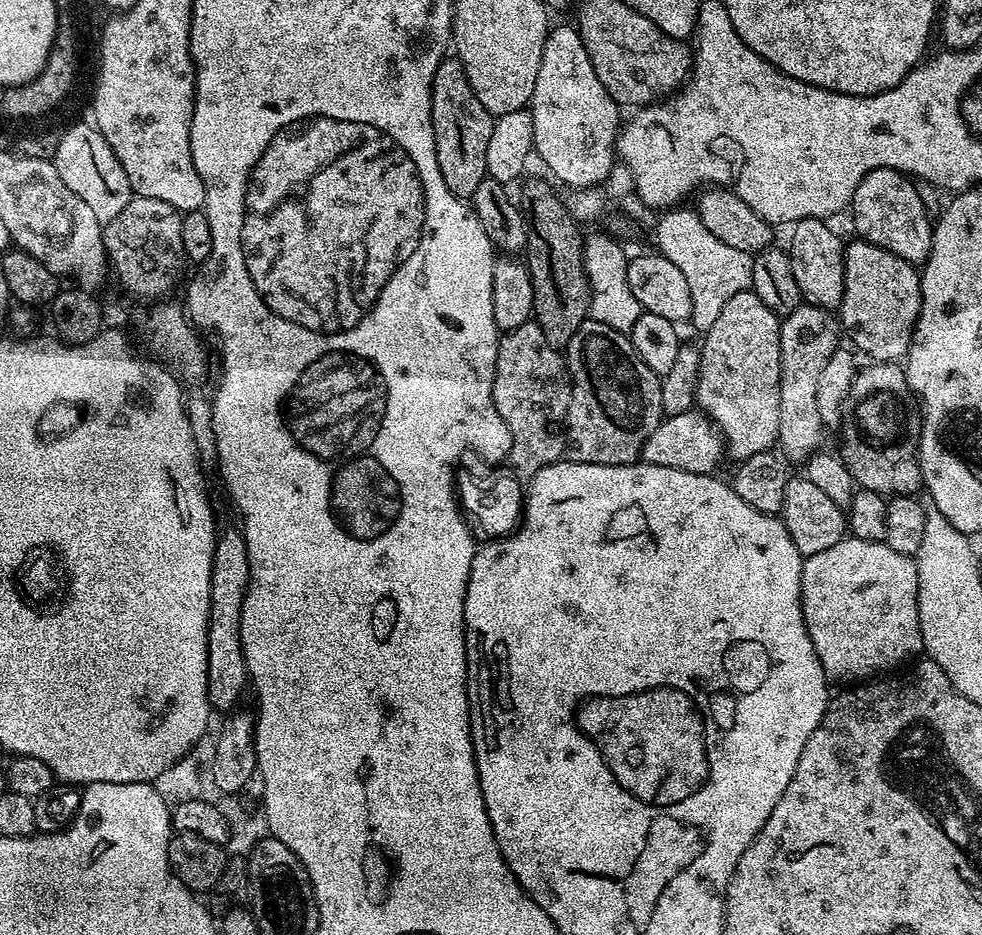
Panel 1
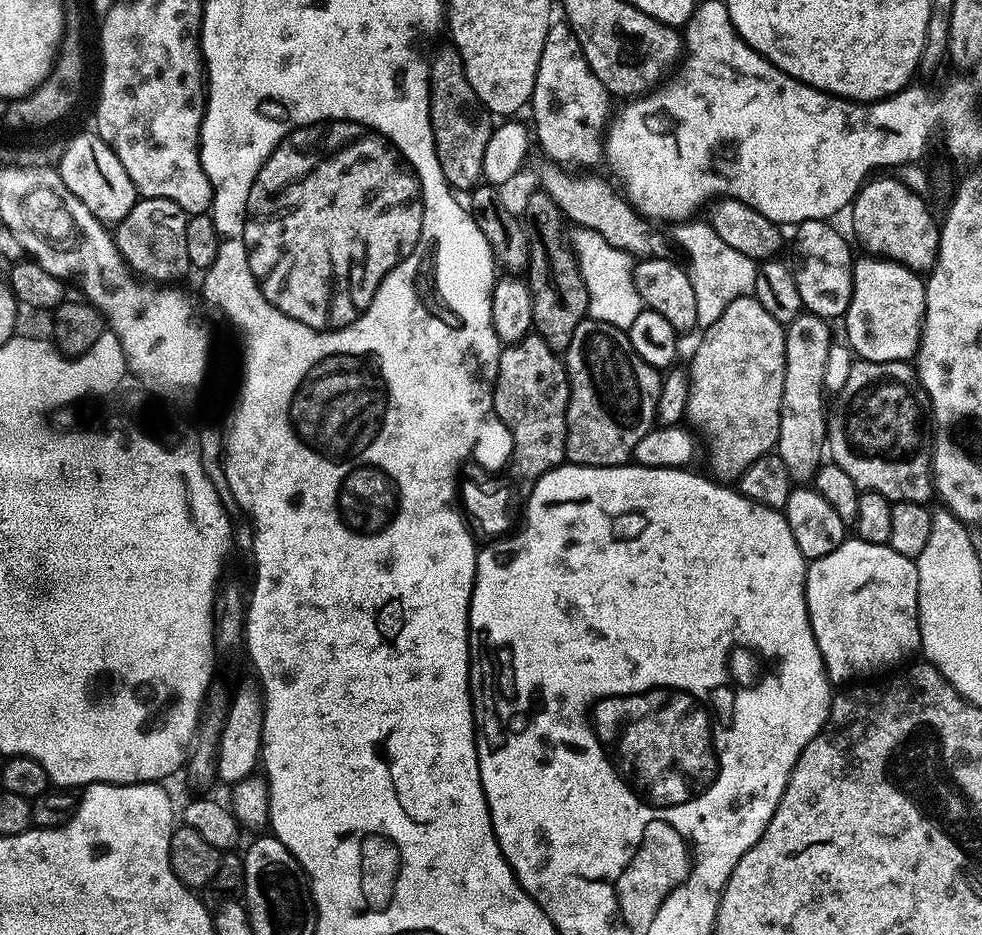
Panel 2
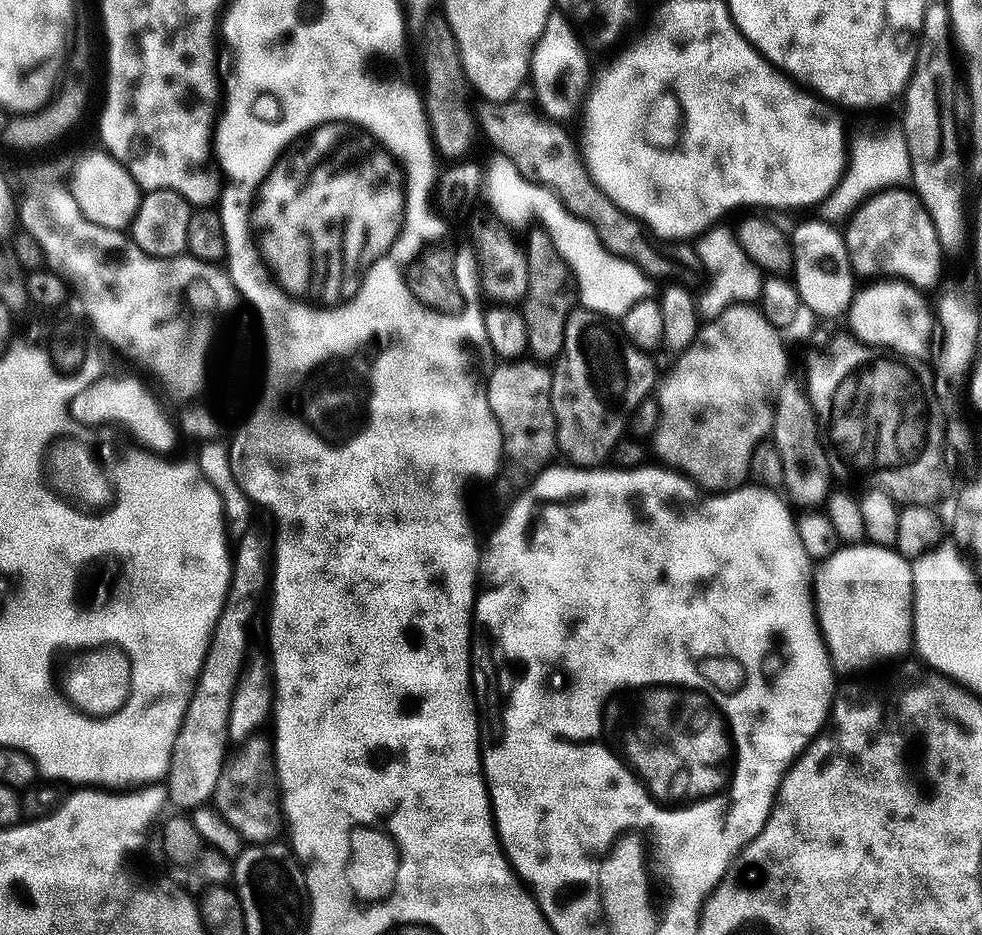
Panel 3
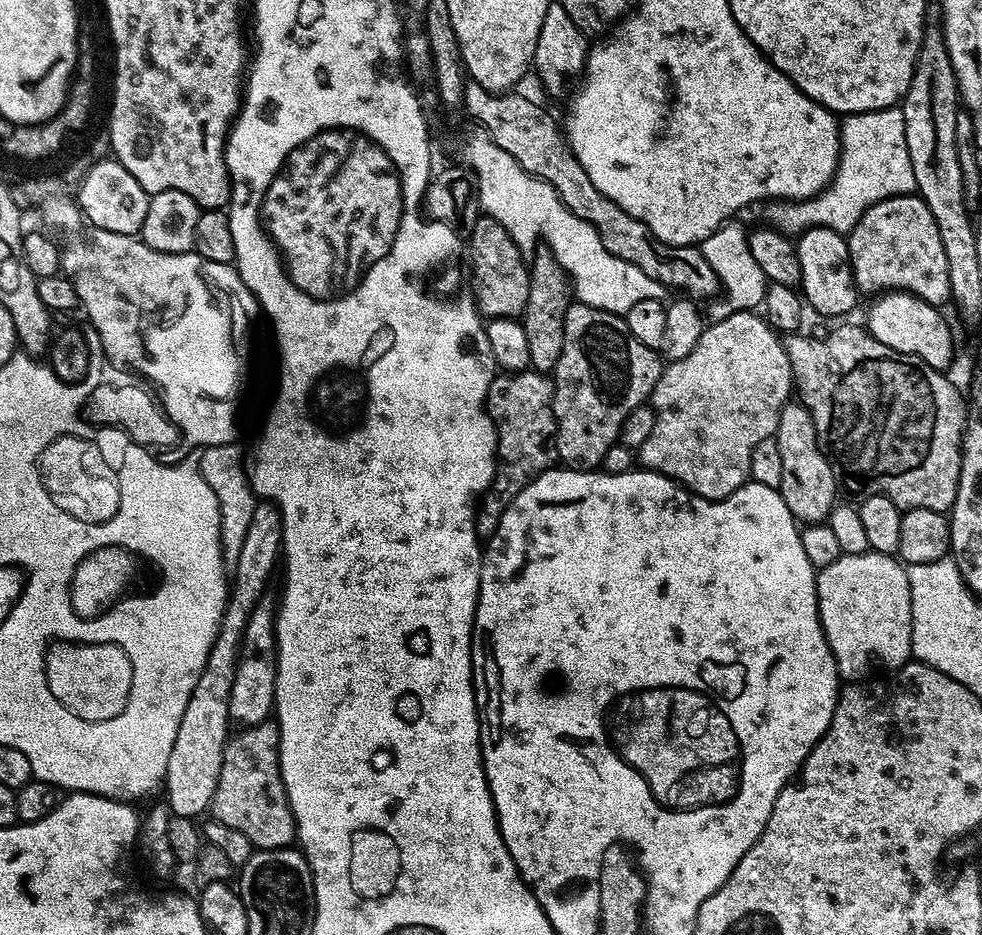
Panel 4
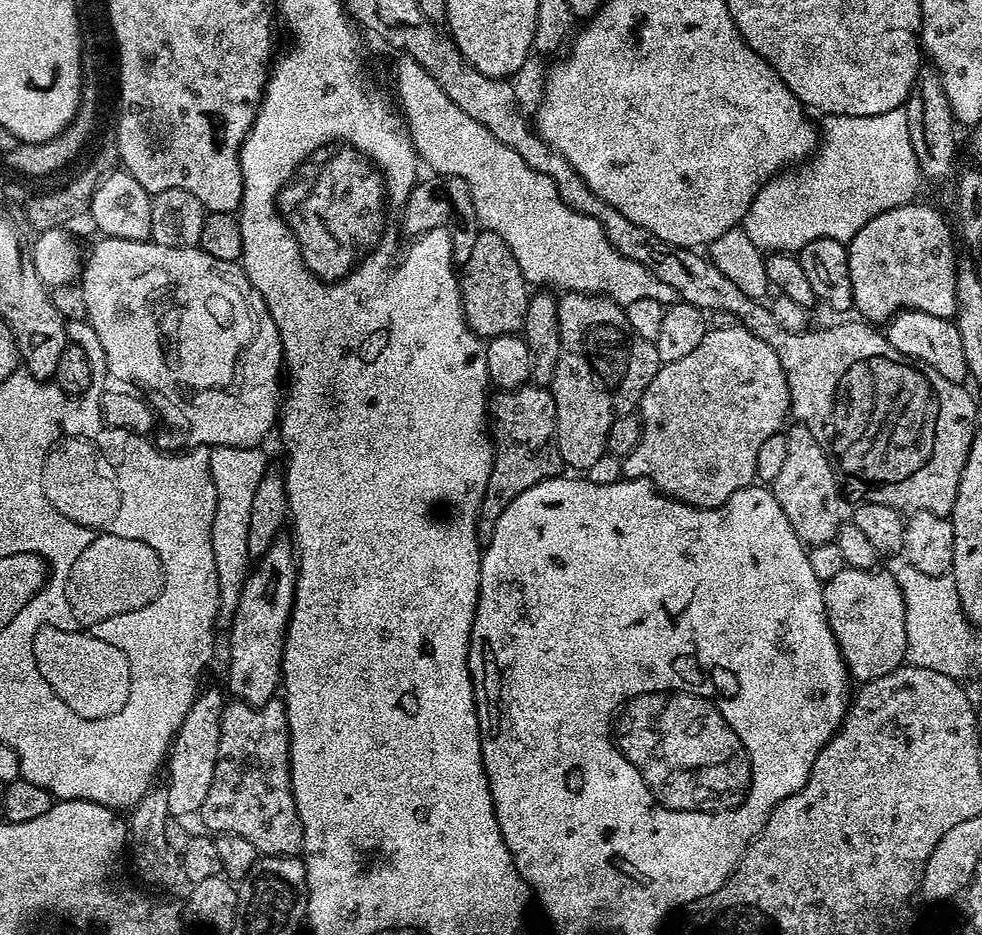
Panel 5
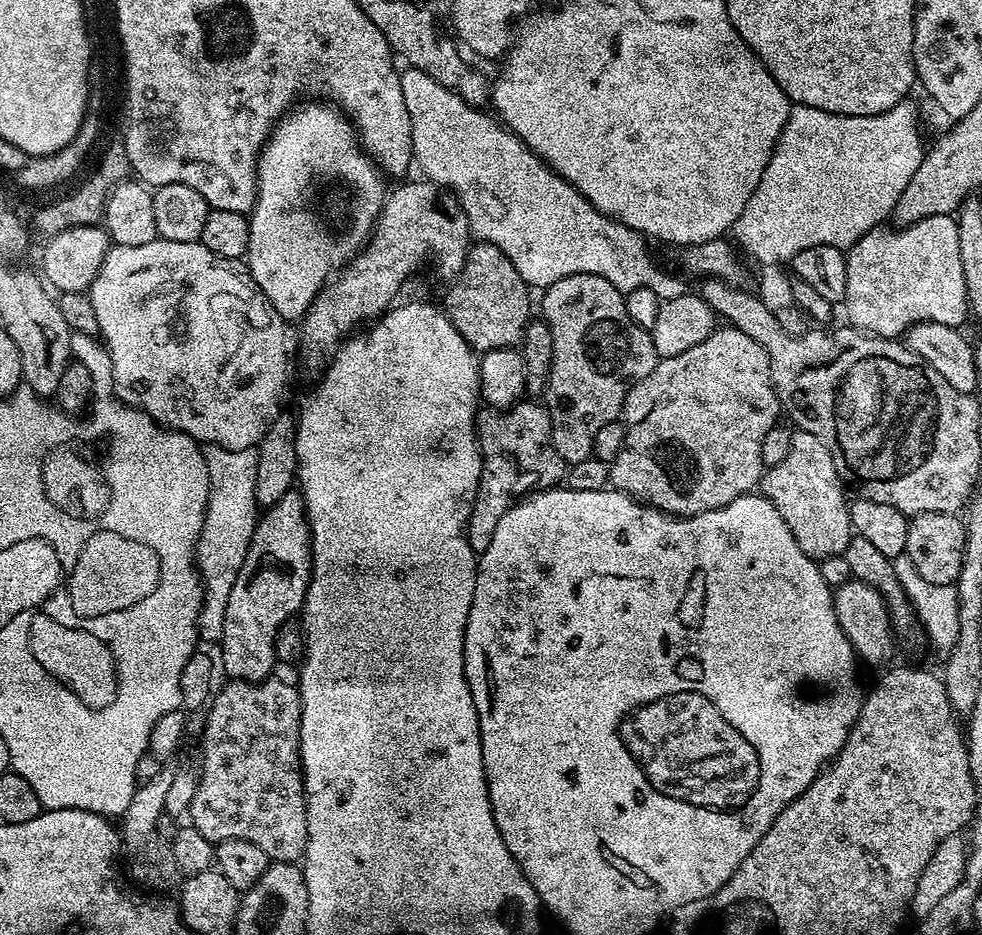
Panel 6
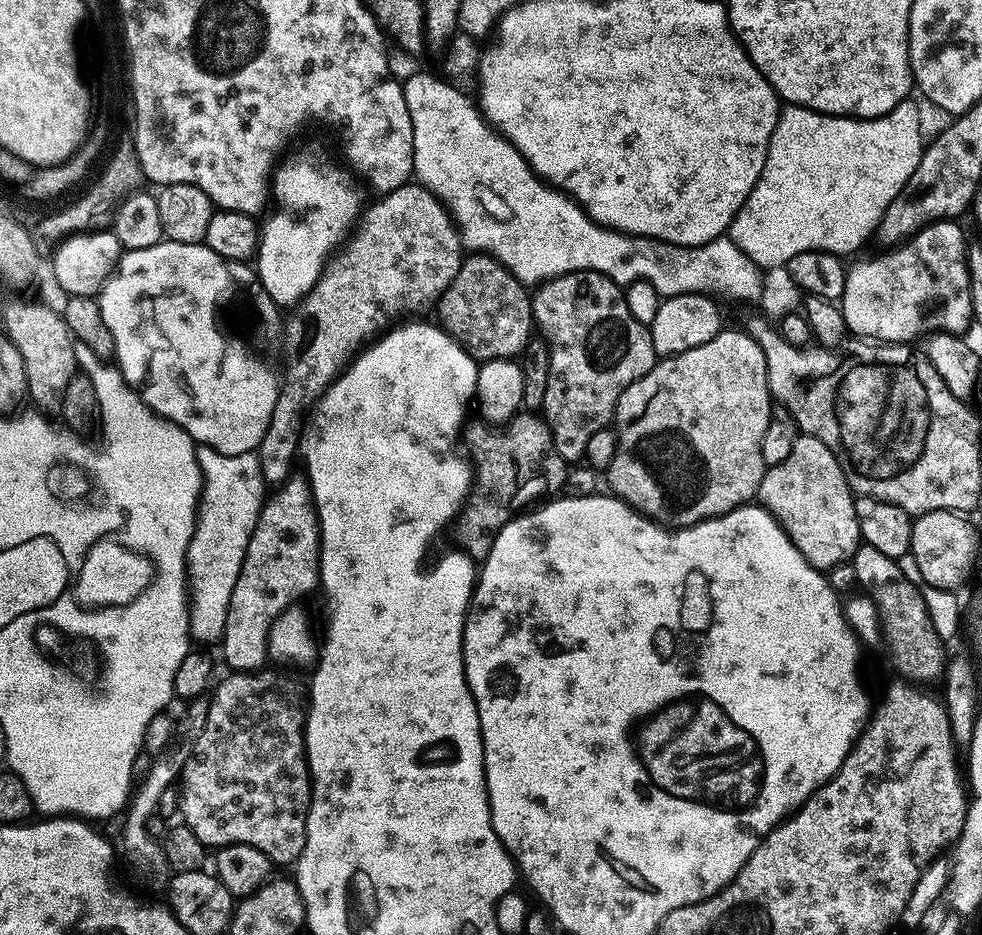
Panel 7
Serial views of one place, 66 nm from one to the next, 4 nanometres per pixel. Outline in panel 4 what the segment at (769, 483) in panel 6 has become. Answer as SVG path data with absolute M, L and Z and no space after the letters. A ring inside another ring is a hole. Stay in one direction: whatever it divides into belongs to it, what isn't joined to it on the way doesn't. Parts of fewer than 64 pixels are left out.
M789 402L784 405L778 418L775 437L778 454L782 454L782 482L778 491L790 514L801 525L825 523L838 500L838 481L830 462L820 449L818 434L814 430L814 418L810 418L804 404Z

